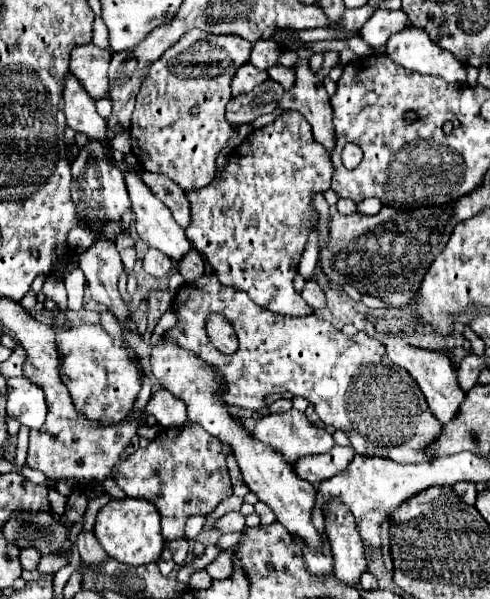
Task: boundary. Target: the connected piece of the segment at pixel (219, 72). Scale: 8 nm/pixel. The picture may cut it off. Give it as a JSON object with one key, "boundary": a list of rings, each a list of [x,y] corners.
{"boundary":[[[189,30],[167,48],[157,62],[149,68],[149,74],[137,94],[137,104],[131,116],[131,148],[139,164],[155,174],[167,174],[185,190],[203,188],[215,178],[215,158],[233,134],[233,128],[225,120],[225,104],[231,98],[231,78],[239,66],[249,62],[253,44],[237,38],[235,34],[215,36],[203,30]]]}

